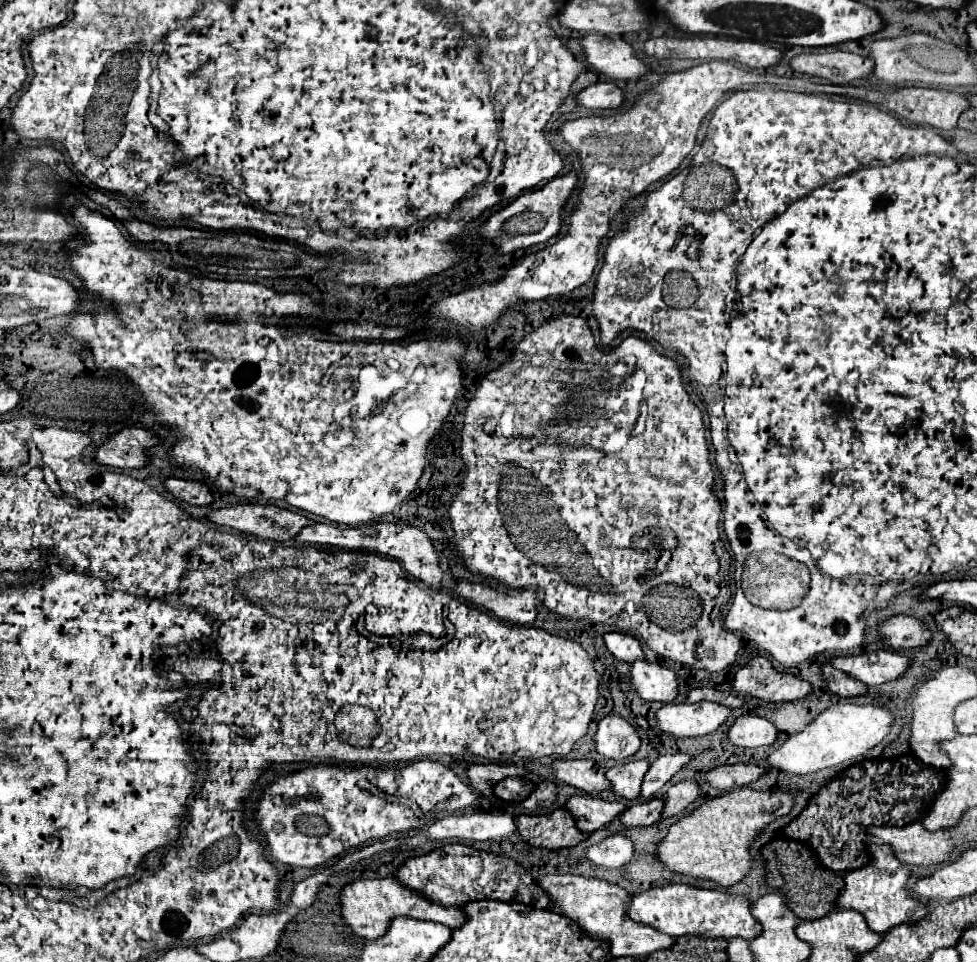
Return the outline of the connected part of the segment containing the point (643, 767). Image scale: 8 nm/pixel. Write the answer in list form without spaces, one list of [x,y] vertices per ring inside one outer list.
[[[629,761],[625,765],[615,765],[607,771],[607,779],[613,783],[613,793],[625,799],[637,799],[641,795],[643,775],[647,773],[649,761]]]

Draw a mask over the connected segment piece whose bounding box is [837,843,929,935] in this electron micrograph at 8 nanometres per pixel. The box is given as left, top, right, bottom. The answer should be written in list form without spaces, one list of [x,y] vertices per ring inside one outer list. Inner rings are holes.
[[[873,843],[869,851],[871,851],[871,863],[867,867],[861,867],[857,871],[849,871],[843,875],[845,889],[841,891],[837,905],[841,909],[859,911],[867,919],[867,925],[875,933],[881,933],[881,935],[887,933],[889,929],[893,929],[895,925],[915,923],[915,921],[923,919],[929,913],[929,907],[921,899],[917,899],[907,887],[907,883],[913,875],[911,869],[895,857],[893,847],[889,847],[889,845]]]

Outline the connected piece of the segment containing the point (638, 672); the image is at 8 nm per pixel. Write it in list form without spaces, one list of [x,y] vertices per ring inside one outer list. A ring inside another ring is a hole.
[[[635,661],[631,665],[633,687],[643,701],[663,701],[671,703],[679,693],[679,683],[675,671],[647,661]]]

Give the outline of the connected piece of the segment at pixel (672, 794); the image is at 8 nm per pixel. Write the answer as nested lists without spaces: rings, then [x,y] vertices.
[[[679,781],[669,789],[669,795],[665,799],[665,811],[663,817],[673,817],[687,809],[693,801],[699,797],[699,783],[697,781]]]

